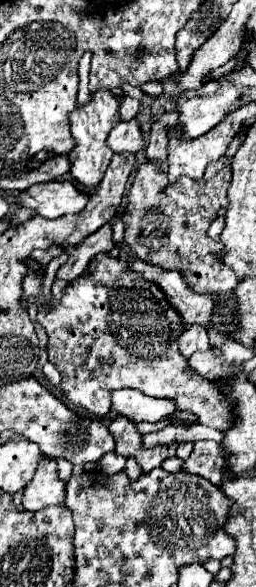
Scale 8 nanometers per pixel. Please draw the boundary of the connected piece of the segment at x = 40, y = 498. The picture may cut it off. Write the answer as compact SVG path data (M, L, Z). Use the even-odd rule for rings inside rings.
M45 459L37 467L31 483L25 487L23 507L27 511L41 511L51 505L65 505L65 483L57 475L55 461Z

